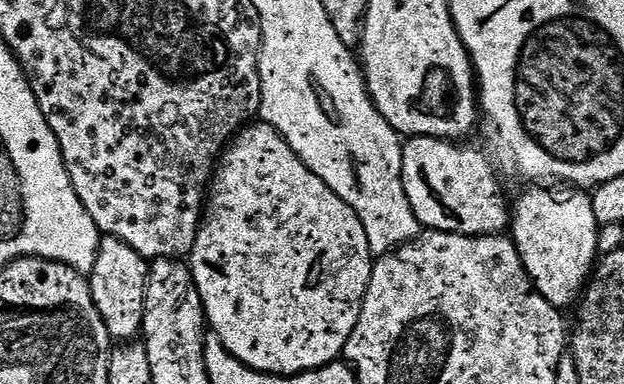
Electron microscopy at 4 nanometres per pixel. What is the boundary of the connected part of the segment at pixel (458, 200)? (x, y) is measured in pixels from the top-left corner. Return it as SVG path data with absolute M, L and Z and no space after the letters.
M424 137L410 138L404 144L401 176L407 189L407 201L411 201L411 209L415 209L415 217L422 228L430 231L453 231L456 235L500 235L511 223L511 207L508 202L505 204L501 183L483 152L461 146L465 145Z

